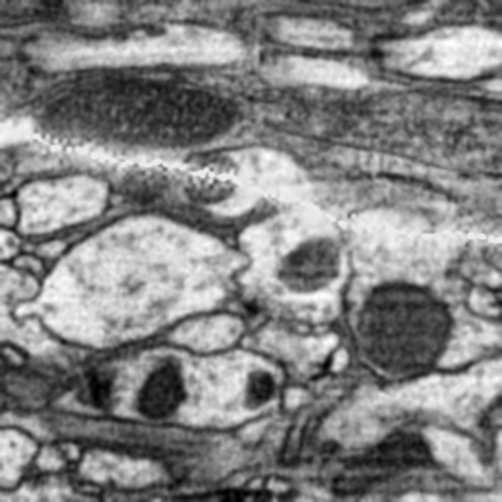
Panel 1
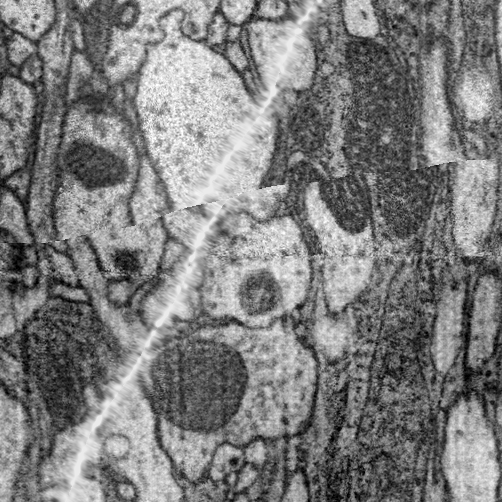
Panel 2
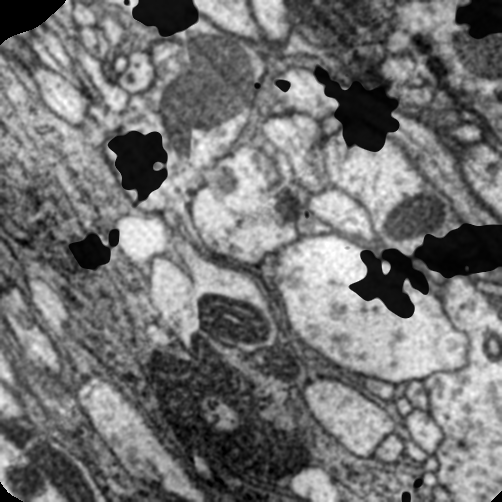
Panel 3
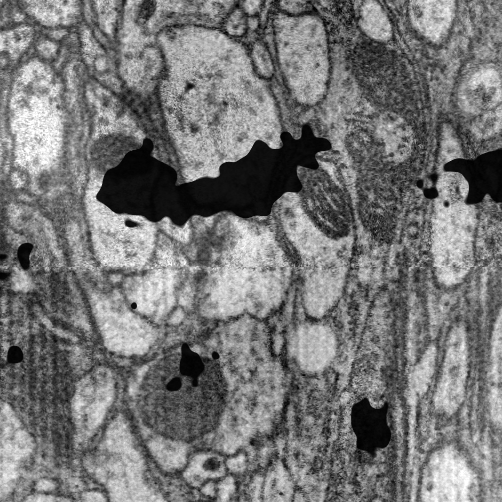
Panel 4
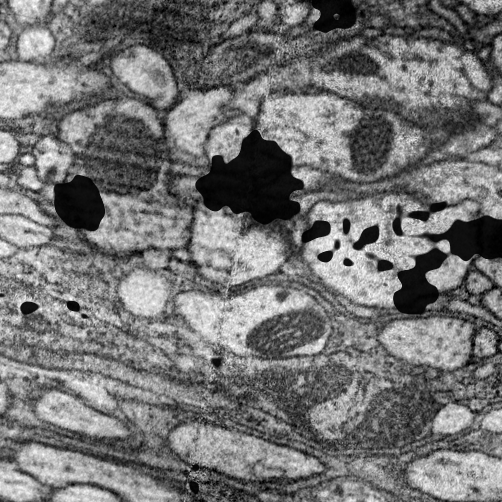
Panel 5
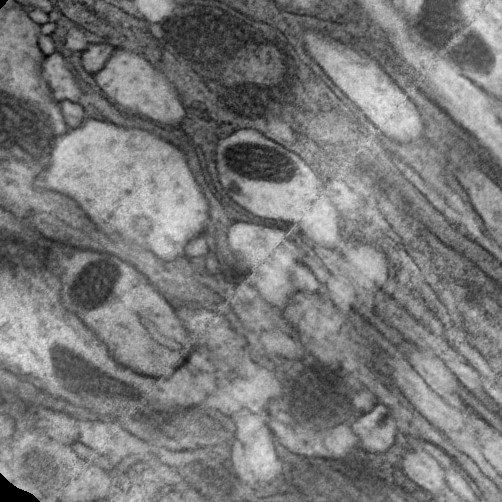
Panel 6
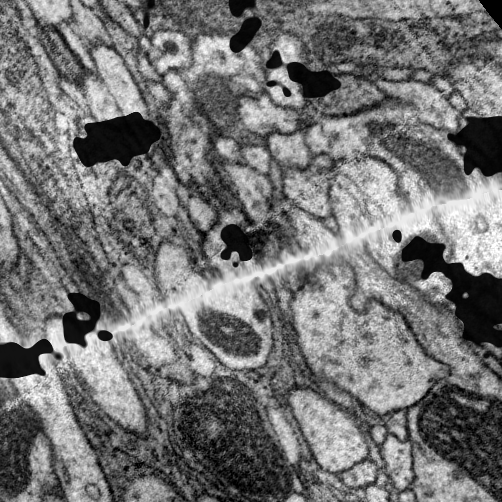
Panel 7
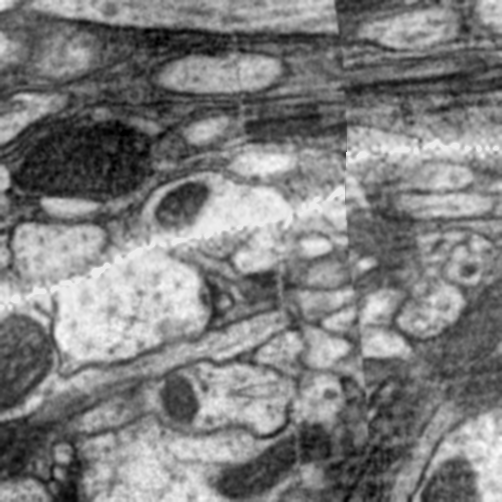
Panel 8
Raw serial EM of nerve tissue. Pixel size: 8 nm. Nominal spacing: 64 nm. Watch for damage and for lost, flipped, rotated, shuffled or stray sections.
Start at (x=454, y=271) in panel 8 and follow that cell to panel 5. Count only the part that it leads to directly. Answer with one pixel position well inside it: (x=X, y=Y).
(x=52, y=162)

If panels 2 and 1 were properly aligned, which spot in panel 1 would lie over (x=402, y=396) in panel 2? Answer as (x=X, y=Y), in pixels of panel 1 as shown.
(x=399, y=120)

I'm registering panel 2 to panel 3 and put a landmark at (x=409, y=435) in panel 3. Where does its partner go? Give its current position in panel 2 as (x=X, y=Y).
(x=249, y=8)

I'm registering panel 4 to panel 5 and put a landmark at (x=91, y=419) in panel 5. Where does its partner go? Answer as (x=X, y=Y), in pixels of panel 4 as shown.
(x=448, y=374)

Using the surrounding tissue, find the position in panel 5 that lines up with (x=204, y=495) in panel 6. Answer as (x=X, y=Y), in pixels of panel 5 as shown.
(x=172, y=15)

